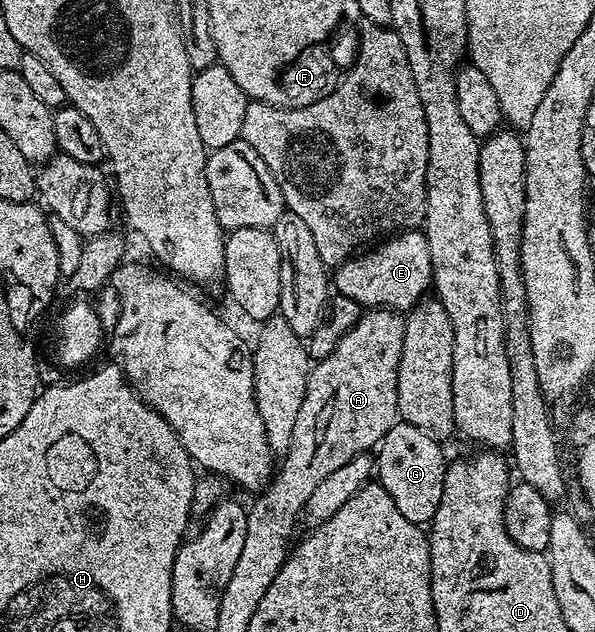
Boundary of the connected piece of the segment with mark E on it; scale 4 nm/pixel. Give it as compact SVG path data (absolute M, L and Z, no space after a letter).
M421 229L403 230L379 241L370 249L342 263L333 271L333 289L358 302L364 308L399 312L413 310L423 298L427 297L434 276L432 256L428 252L425 233Z

